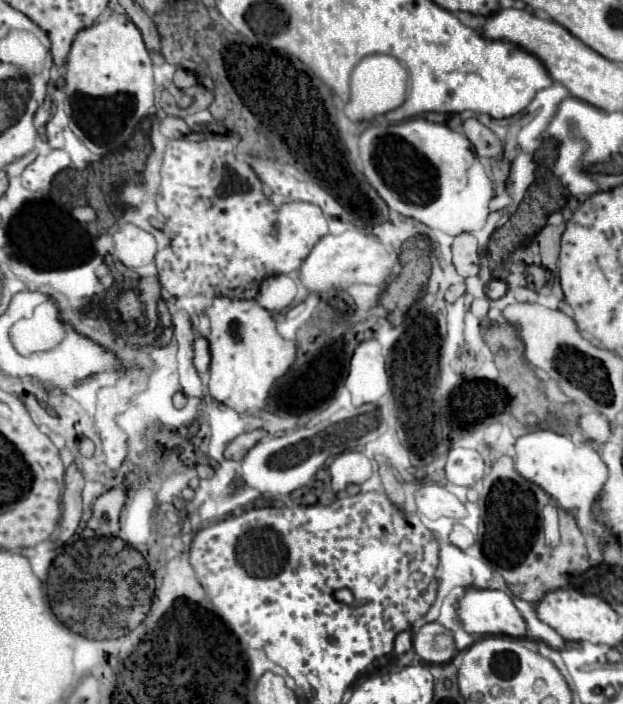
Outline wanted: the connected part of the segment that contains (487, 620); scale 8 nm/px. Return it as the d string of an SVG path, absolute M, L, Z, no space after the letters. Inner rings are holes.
M476 586L466 588L466 592L458 598L458 608L456 608L460 626L468 632L468 634L476 634L476 636L488 636L488 634L508 634L514 638L522 638L526 636L526 624L518 612L518 608L514 606L512 598L502 592L502 590L482 590Z

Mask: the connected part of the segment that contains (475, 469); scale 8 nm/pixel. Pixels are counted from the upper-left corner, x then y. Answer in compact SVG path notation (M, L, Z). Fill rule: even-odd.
M454 448L448 454L446 462L446 478L452 484L460 486L474 486L484 476L484 460L476 450Z

